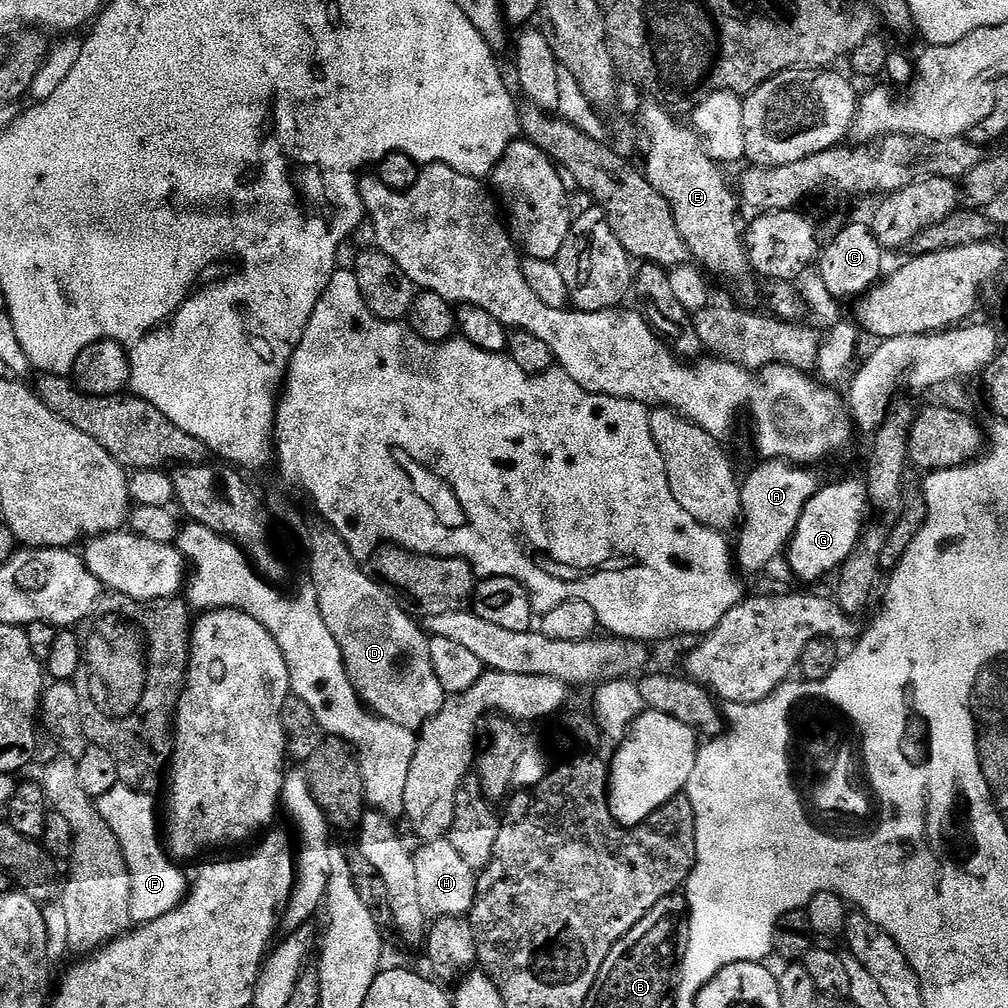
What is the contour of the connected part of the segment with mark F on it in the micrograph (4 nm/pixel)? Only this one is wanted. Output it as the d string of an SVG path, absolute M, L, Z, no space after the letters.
M122 783L95 801L106 826L120 843L124 861L130 874L130 918L133 925L149 924L184 903L190 887L189 877L181 865L174 862L162 843L162 828L156 825L156 804L146 792L127 788Z

